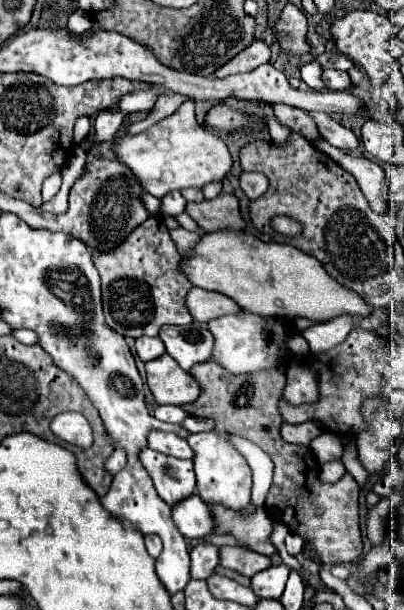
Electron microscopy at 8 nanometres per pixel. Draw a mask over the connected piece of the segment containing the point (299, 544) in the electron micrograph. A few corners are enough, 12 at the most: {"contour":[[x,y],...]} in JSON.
{"contour":[[297,533],[285,539],[289,555],[303,551],[303,539]]}

